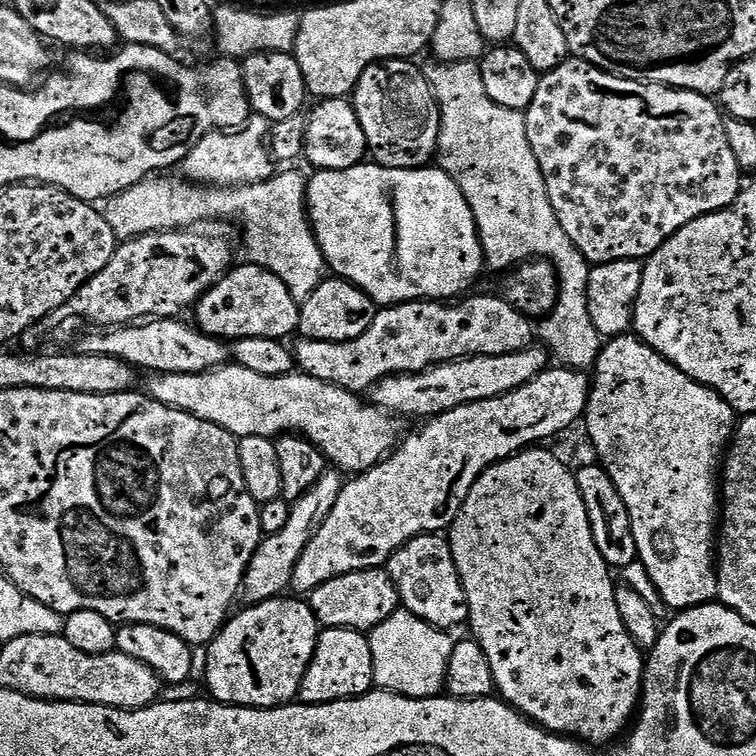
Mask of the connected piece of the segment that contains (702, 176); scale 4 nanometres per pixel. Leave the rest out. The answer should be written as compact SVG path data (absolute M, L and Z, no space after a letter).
M569 58L554 70L541 75L538 94L534 94L534 102L530 102L530 106L524 112L524 121L530 146L534 150L534 158L538 158L546 190L550 194L550 202L558 214L558 222L562 222L562 230L566 230L572 245L592 266L619 260L643 261L653 256L670 237L678 234L682 226L711 212L721 212L735 204L742 191L740 185L742 169L738 158L734 158L734 150L728 141L725 117L715 99L702 96L699 92L681 92L679 88L665 88L663 84L645 84L642 80L627 80L604 72L584 60Z

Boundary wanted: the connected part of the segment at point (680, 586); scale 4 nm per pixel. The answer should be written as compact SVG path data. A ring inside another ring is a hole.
M614 336L601 347L594 365L586 434L596 447L599 463L610 474L626 502L639 563L648 572L659 599L676 608L672 610L713 603L720 591L718 572L714 567L714 541L718 536L718 473L731 445L737 420L737 413L719 394L678 370L678 366L655 352L639 336Z

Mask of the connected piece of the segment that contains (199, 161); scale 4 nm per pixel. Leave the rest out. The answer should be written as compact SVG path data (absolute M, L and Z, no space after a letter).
M251 115L247 124L235 132L213 130L196 144L180 165L183 175L193 183L213 184L215 187L240 187L271 180L276 174L275 161L266 147L270 121L265 116Z

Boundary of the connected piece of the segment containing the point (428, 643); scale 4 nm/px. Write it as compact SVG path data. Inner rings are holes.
M395 612L386 622L372 629L368 636L374 658L372 675L377 689L393 692L396 696L408 696L412 700L431 700L445 691L448 663L452 658L454 640L447 631L419 620L413 612Z

